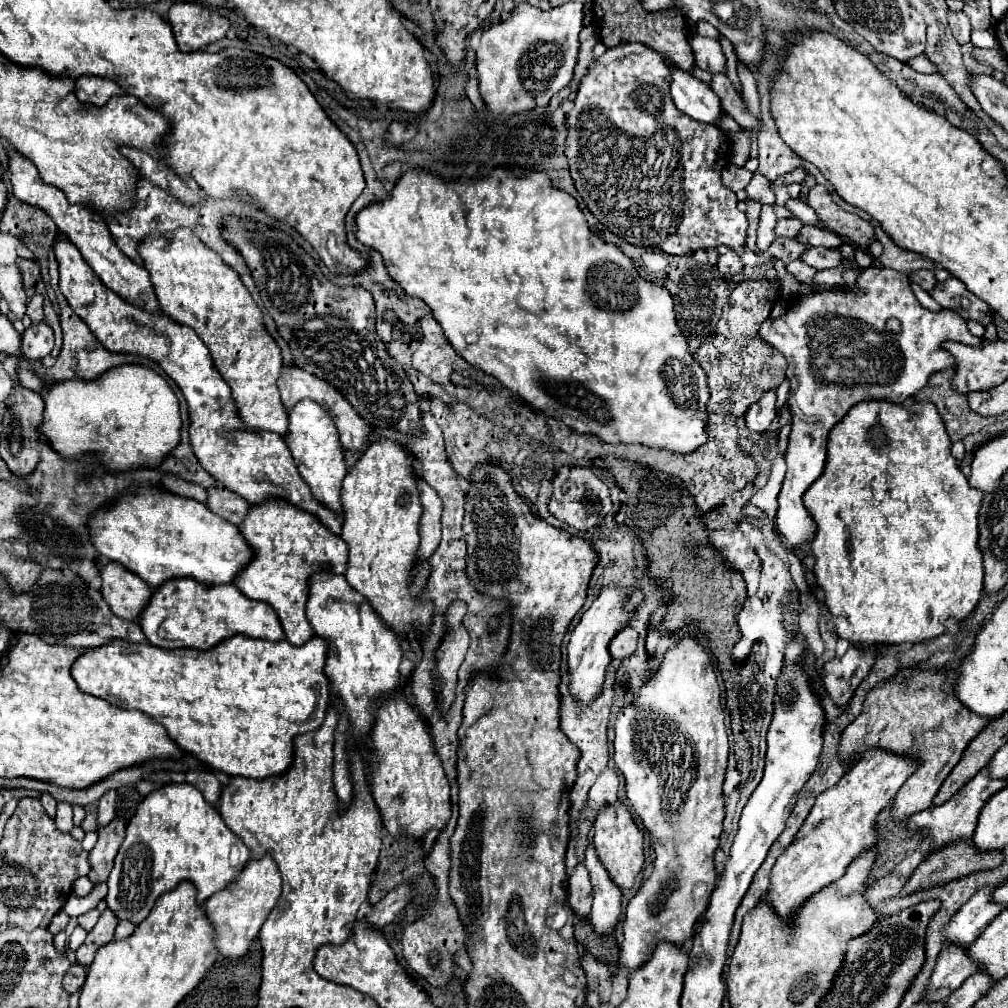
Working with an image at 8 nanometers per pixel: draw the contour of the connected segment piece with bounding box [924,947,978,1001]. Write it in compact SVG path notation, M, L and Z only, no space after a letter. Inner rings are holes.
M944 947L940 951L936 969L926 987L924 999L928 999L928 1001L946 999L976 971L978 971L978 967L974 967L974 963L970 963L970 955L966 955L966 951L962 951L962 947Z

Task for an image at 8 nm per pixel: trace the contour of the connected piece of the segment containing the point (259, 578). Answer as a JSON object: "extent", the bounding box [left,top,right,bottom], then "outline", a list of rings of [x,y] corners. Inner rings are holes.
{"extent":[234,499,348,645],"outline":[[[278,499],[250,507],[240,531],[252,545],[254,559],[236,575],[234,585],[248,599],[272,605],[280,617],[286,639],[292,645],[304,645],[314,637],[314,629],[306,619],[306,603],[310,595],[308,579],[322,569],[332,569],[336,575],[344,575],[348,563],[346,543],[338,535],[332,535],[314,515],[294,509],[294,505]]]}

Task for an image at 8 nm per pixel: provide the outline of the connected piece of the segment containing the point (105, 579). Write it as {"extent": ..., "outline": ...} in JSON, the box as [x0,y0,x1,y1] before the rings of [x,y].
{"extent":[100,563,154,621],"outline":[[[118,563],[104,565],[100,577],[102,597],[110,611],[120,619],[138,621],[138,615],[142,615],[142,607],[146,607],[154,589]]]}

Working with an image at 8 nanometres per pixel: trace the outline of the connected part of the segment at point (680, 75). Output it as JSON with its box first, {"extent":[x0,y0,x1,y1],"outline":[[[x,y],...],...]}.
{"extent":[672,67,724,125],"outline":[[[672,67],[672,99],[682,113],[696,121],[718,125],[724,117],[718,95],[706,83],[676,67]]]}

